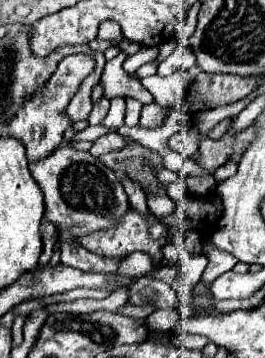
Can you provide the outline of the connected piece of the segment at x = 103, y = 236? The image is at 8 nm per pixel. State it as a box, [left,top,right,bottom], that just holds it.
[78,208,162,264]

